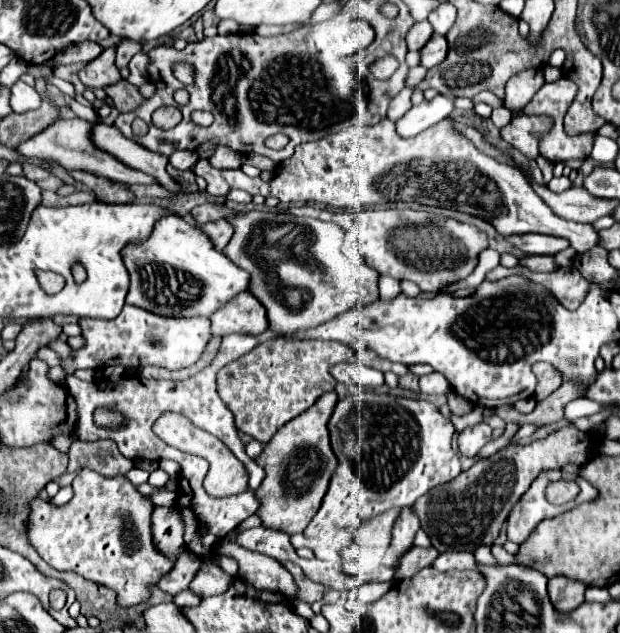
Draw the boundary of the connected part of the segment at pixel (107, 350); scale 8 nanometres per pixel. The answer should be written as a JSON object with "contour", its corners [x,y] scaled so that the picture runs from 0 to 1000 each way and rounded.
{"contour":[[[203,482],[187,504],[129,504],[132,532],[139,545],[119,558],[116,567],[100,570],[110,592],[123,583],[165,583],[174,577],[197,577],[213,583],[229,583],[235,577],[255,577],[277,586],[310,580],[332,555],[342,526],[335,504],[261,504],[229,491],[226,485]]]}

